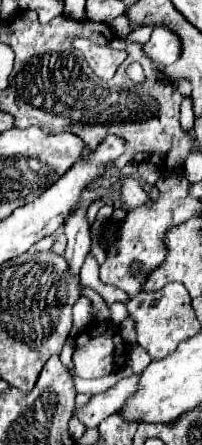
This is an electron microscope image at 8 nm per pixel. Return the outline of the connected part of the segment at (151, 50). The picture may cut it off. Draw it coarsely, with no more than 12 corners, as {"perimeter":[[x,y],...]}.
{"perimeter":[[157,27],[143,45],[147,59],[167,67],[179,59],[181,43]]}

